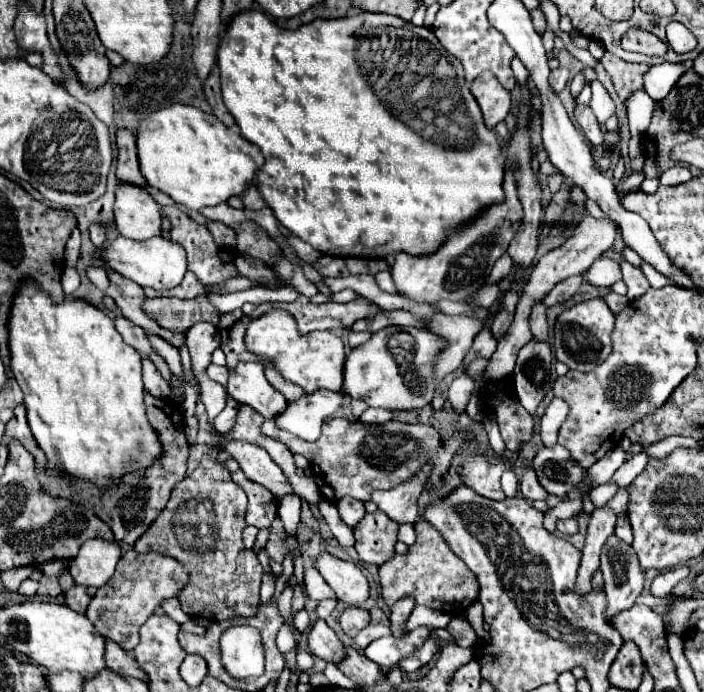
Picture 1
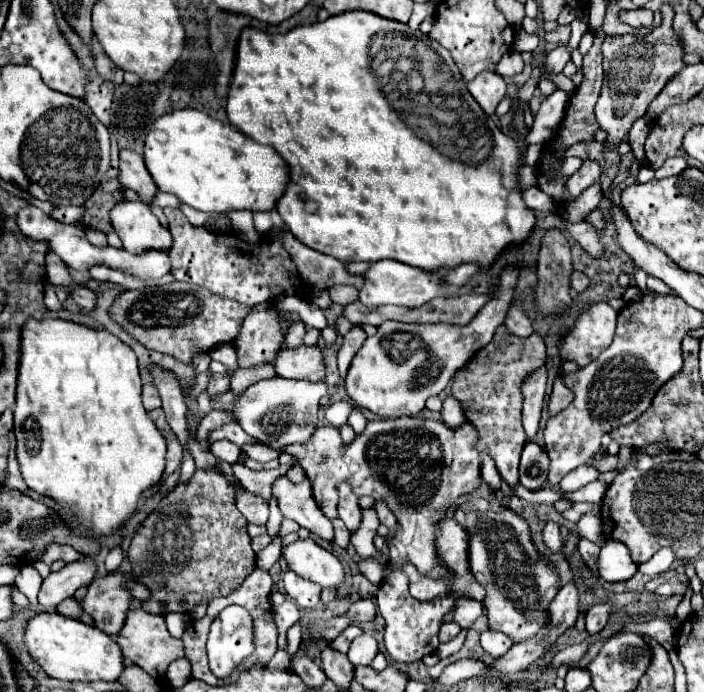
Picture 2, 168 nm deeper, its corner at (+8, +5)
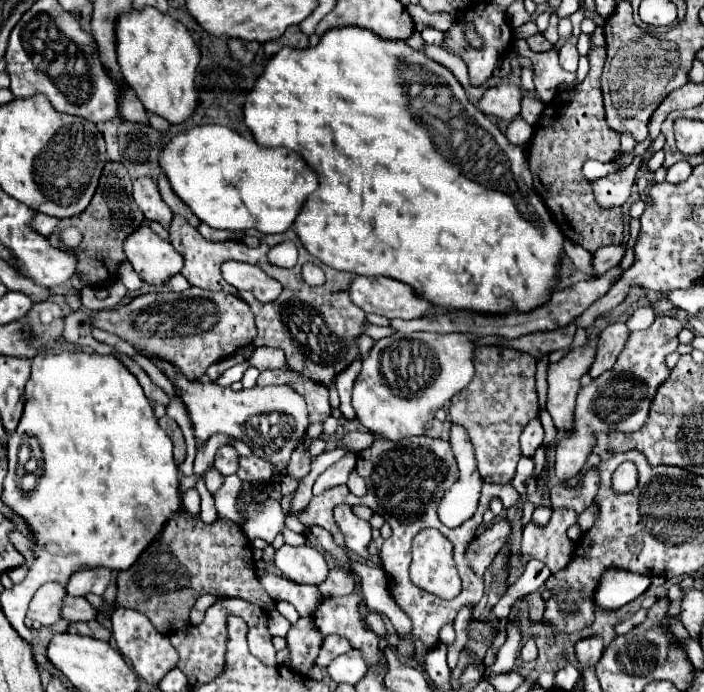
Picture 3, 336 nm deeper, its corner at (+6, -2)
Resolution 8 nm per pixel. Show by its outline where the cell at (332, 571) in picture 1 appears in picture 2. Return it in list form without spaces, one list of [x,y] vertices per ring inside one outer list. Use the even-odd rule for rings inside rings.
[[[296,540],[286,546],[284,558],[288,568],[322,588],[340,588],[344,584],[344,566],[340,560],[318,546],[314,540]]]

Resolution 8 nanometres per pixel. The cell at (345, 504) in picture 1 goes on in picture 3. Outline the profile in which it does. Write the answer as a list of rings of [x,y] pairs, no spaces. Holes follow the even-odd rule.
[[[338,505],[338,509],[334,509],[334,521],[336,521],[338,529],[344,535],[346,547],[350,551],[354,551],[356,555],[364,557],[366,555],[366,547],[372,541],[370,523],[360,519],[360,517],[356,517],[348,505]]]

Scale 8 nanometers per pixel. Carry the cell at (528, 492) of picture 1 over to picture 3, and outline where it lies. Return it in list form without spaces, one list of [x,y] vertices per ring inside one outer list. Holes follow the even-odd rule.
[[[478,347],[474,351],[474,379],[466,389],[456,393],[450,401],[450,421],[456,425],[462,425],[468,433],[470,443],[474,445],[476,461],[478,461],[478,471],[486,483],[510,483],[514,477],[516,463],[520,461],[520,449],[518,449],[518,439],[522,429],[538,417],[538,395],[536,395],[536,361],[528,353],[520,353],[514,349],[500,349],[500,347]]]

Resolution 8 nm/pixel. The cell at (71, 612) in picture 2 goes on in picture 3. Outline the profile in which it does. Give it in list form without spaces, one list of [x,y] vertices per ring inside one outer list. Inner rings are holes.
[[[96,619],[94,621],[86,621],[86,623],[74,623],[70,627],[72,633],[78,633],[78,635],[86,635],[86,637],[94,637],[94,639],[102,639],[102,641],[110,641],[112,633],[102,625],[98,623]]]

